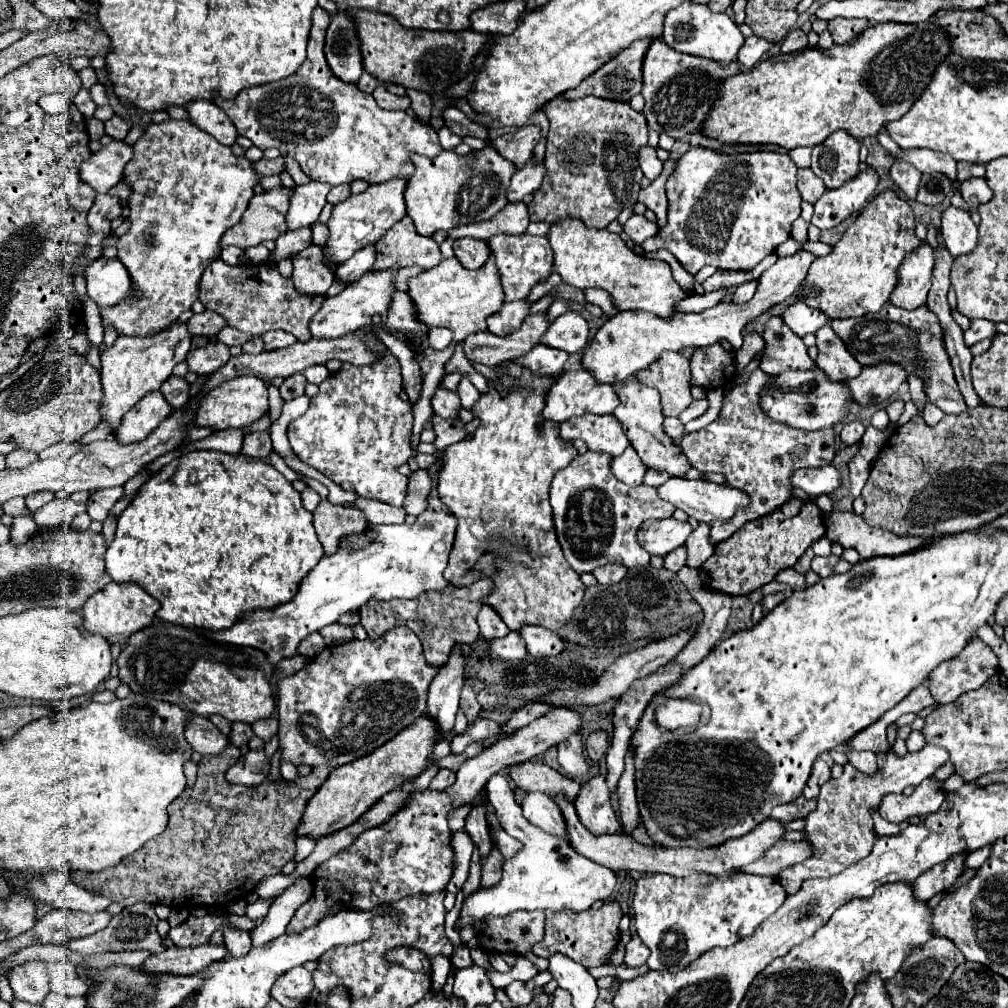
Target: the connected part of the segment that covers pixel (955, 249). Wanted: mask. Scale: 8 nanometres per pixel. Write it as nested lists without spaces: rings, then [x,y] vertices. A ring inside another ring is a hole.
[[[950,206],[942,212],[942,226],[940,226],[944,244],[948,252],[956,258],[960,254],[972,252],[978,240],[978,226],[974,224],[968,210]]]

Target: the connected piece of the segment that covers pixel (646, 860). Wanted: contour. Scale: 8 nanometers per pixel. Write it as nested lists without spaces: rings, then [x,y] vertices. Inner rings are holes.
[[[556,800],[556,804],[564,810],[564,820],[568,824],[568,836],[570,836],[570,844],[572,848],[576,848],[576,852],[580,852],[582,856],[608,866],[610,870],[636,870],[636,872],[666,872],[672,876],[686,876],[688,870],[698,870],[698,872],[708,872],[708,874],[724,874],[730,872],[732,868],[740,868],[750,864],[752,860],[758,860],[764,856],[766,850],[770,850],[774,844],[778,844],[784,834],[784,822],[782,820],[774,820],[768,818],[764,820],[764,824],[756,826],[748,836],[736,838],[736,840],[726,840],[720,846],[714,848],[664,848],[664,846],[644,846],[640,842],[636,842],[630,834],[610,834],[610,836],[592,836],[578,820],[576,816],[576,808],[572,804],[564,804],[564,800]]]

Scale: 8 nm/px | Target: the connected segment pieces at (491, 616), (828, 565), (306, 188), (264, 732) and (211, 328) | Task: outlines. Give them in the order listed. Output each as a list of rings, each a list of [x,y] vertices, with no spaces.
[[[482,606],[480,614],[478,614],[478,624],[480,624],[480,632],[482,632],[482,636],[486,640],[502,638],[502,636],[506,636],[510,632],[510,628],[500,618],[500,614],[490,606]]]
[[[830,554],[830,556],[814,556],[814,560],[812,560],[812,570],[814,570],[820,578],[828,578],[828,576],[832,574],[832,568],[834,568],[834,564],[836,564],[838,560],[840,560],[840,558],[834,556],[834,554]]]
[[[308,182],[304,186],[296,186],[296,192],[292,194],[290,210],[286,216],[288,228],[298,230],[316,222],[326,204],[326,196],[330,188],[332,186],[324,182]]]
[[[272,716],[268,720],[258,720],[256,724],[252,724],[252,730],[258,738],[262,738],[264,742],[272,740],[272,736],[278,734],[278,716]]]
[[[204,310],[202,314],[194,314],[188,322],[188,332],[192,336],[216,336],[220,332],[220,328],[224,328],[224,318],[216,312],[208,312]]]

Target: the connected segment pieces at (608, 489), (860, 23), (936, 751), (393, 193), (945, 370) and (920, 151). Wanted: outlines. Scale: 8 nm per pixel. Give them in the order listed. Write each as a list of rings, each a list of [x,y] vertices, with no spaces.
[[[586,452],[582,456],[576,456],[572,464],[568,464],[564,470],[560,470],[550,486],[550,504],[554,510],[554,526],[560,538],[560,546],[564,550],[564,556],[568,564],[578,572],[592,572],[598,566],[604,564],[624,564],[628,568],[634,566],[646,566],[650,562],[650,554],[638,546],[636,542],[636,530],[640,524],[648,518],[670,518],[676,508],[662,500],[658,496],[658,490],[654,486],[628,486],[620,480],[616,480],[610,472],[610,456]]]
[[[832,18],[828,22],[828,30],[834,38],[834,44],[846,44],[848,40],[856,38],[864,28],[870,28],[872,20],[868,18]]]
[[[924,746],[918,752],[906,754],[898,758],[894,752],[888,754],[888,762],[884,770],[868,776],[856,770],[852,764],[844,766],[844,774],[838,780],[828,780],[818,794],[818,808],[816,812],[806,816],[806,838],[816,844],[816,856],[806,860],[804,864],[794,864],[788,872],[780,874],[780,884],[786,894],[794,894],[800,890],[800,884],[808,878],[830,878],[840,874],[844,868],[856,864],[872,850],[872,840],[876,838],[874,824],[870,818],[870,810],[878,808],[880,800],[888,792],[902,792],[906,786],[918,786],[922,780],[930,778],[934,770],[948,762],[948,752],[940,746]]]
[[[392,178],[382,184],[372,184],[366,192],[352,194],[348,200],[336,204],[332,218],[326,222],[326,226],[330,228],[330,240],[324,246],[324,256],[328,256],[328,260],[332,262],[342,264],[344,260],[348,260],[348,256],[352,256],[356,248],[362,248],[364,244],[376,244],[392,224],[406,216],[406,186],[406,178]]]
[[[890,302],[884,304],[882,310],[864,314],[860,318],[848,318],[848,320],[832,320],[830,326],[834,332],[842,338],[846,348],[856,356],[856,360],[862,366],[878,364],[880,360],[896,360],[902,362],[910,372],[916,372],[922,380],[926,380],[926,394],[932,404],[936,404],[946,414],[960,414],[966,412],[968,406],[962,398],[962,392],[958,390],[948,354],[942,346],[942,332],[940,324],[936,320],[936,314],[932,314],[926,306],[906,310],[892,306]]]
[[[884,128],[878,132],[876,138],[896,160],[904,160],[920,172],[944,172],[946,176],[950,176],[950,180],[956,180],[956,160],[952,160],[950,156],[932,152],[928,148],[898,148],[898,144],[888,136],[888,132],[884,132]]]

